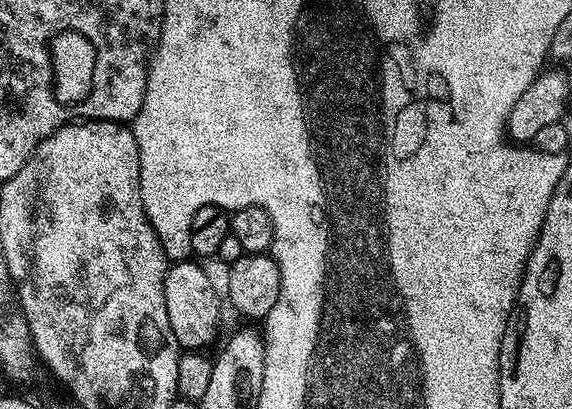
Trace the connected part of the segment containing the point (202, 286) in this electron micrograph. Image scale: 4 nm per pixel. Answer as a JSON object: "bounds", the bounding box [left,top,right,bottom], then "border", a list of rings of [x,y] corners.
{"bounds":[164,259,222,350],"border":[[[193,259],[171,263],[164,278],[164,306],[168,306],[168,322],[172,322],[172,334],[182,350],[206,350],[218,336],[218,319],[222,308],[218,305],[220,292],[214,289],[210,276]]]}

